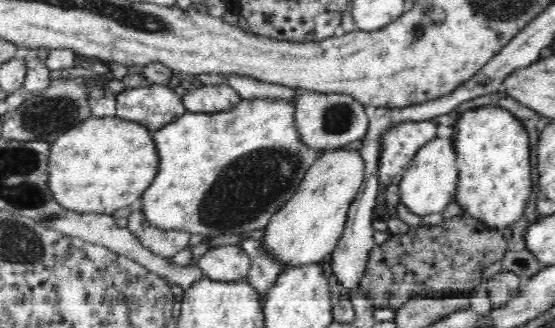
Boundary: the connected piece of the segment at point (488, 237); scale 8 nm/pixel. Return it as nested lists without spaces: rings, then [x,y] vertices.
[[[466,215],[443,219],[435,226],[423,224],[421,228],[410,228],[405,234],[392,235],[372,248],[359,291],[376,308],[394,311],[417,297],[468,295],[484,284],[485,270],[501,260],[507,252],[506,246],[501,230]]]

